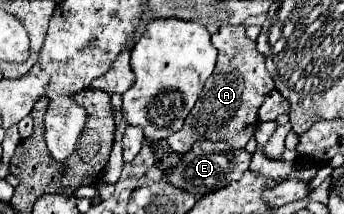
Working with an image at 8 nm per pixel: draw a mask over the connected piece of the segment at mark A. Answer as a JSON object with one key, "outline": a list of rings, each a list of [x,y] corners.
{"outline":[[[221,26],[211,36],[211,44],[219,50],[215,72],[205,82],[203,94],[185,118],[183,128],[167,138],[169,146],[179,154],[187,152],[197,140],[227,142],[243,148],[247,140],[253,138],[259,126],[259,106],[273,88],[273,80],[265,68],[265,56],[257,50],[257,44],[245,36],[245,26]]]}

